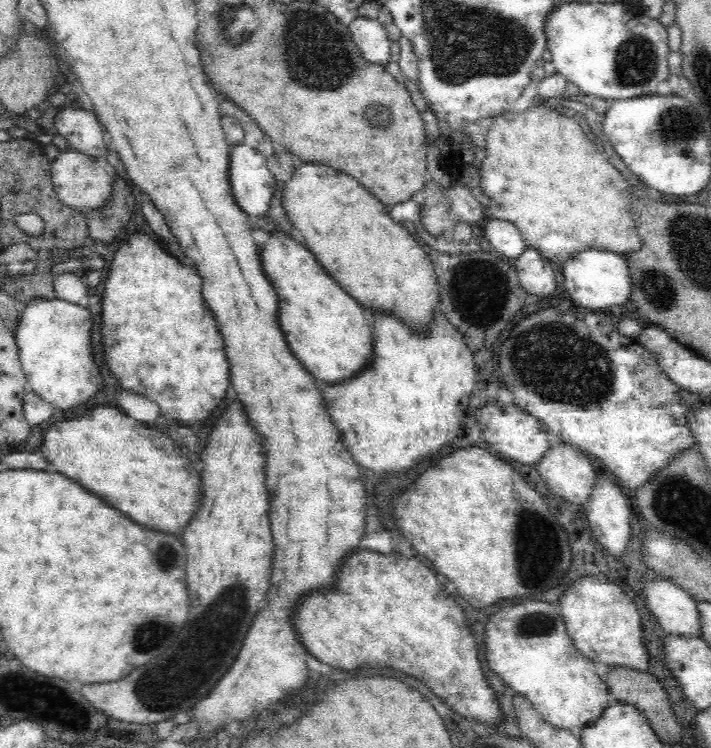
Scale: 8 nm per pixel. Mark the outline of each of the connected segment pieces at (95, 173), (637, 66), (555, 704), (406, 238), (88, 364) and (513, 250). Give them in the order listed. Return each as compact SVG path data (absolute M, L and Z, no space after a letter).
M71 148L64 150L64 152L60 151L60 154L51 161L49 174L53 191L58 200L83 213L88 209L99 208L107 201L111 191L110 174L106 172L103 162L94 156L74 151Z
M558 2L544 33L556 73L578 86L582 95L610 101L656 95L660 84L670 78L667 28L644 12L632 12L627 2Z
M524 600L524 602L518 602L518 604L522 604L522 606L502 606L502 608L498 608L498 610L494 610L490 616L488 616L488 620L484 622L484 634L482 634L482 652L484 652L484 660L486 660L486 664L488 664L488 668L504 682L507 686L510 686L512 690L515 690L517 693L524 695L532 706L534 710L537 710L541 717L548 721L550 724L554 725L558 728L582 728L584 725L595 721L600 713L603 711L603 708L611 701L609 696L609 692L607 686L605 686L604 681L600 677L600 671L592 660L586 658L575 646L572 642L572 639L569 637L566 631L565 622L562 622L562 617L558 616L558 611L556 611L557 604L552 603L550 606L546 604L546 602L542 602L542 600Z
M304 162L300 166L294 166L294 170L290 172L290 178L286 180L284 188L282 188L282 208L288 216L288 220L292 222L293 228L300 230L300 234L304 236L307 249L316 257L316 260L323 266L324 270L348 293L348 295L358 300L362 306L366 307L380 307L386 313L396 313L402 319L409 322L409 326L413 328L424 328L428 324L429 318L436 313L439 304L439 292L437 289L436 277L431 265L431 260L426 255L424 248L422 248L416 238L412 236L406 226L402 226L390 216L390 206L380 202L376 196L372 196L372 192L368 192L356 178L348 176L346 172L332 168L332 166L324 166L318 162Z
M32 297L20 304L16 328L13 331L22 371L28 387L34 395L48 402L53 409L66 410L81 405L88 397L102 390L101 373L92 354L90 332L92 330L91 312L88 308L61 299L60 297Z
M488 218L482 222L487 247L508 258L517 257L525 247L522 233L515 224L506 220Z

